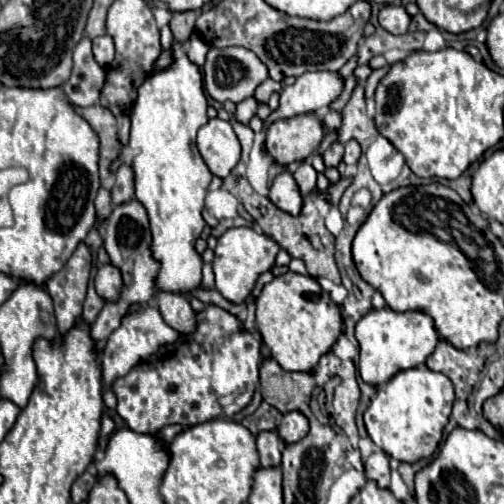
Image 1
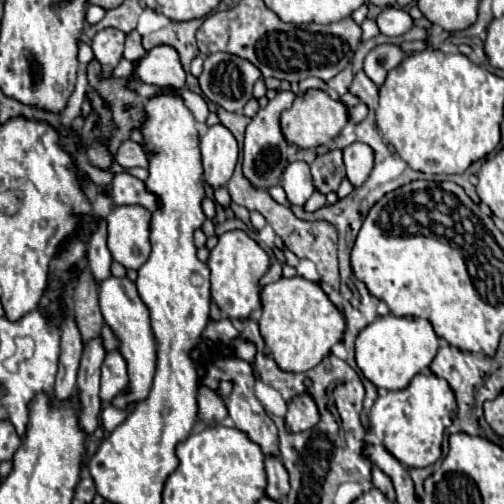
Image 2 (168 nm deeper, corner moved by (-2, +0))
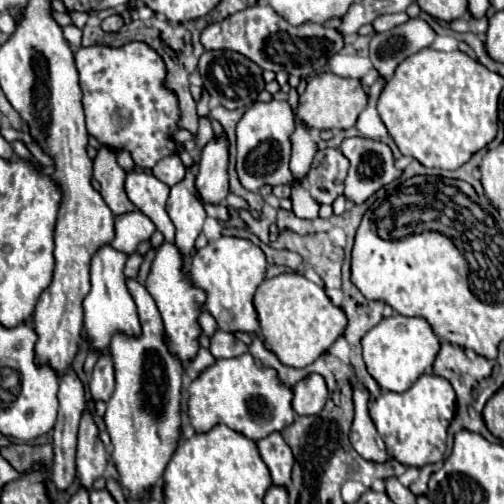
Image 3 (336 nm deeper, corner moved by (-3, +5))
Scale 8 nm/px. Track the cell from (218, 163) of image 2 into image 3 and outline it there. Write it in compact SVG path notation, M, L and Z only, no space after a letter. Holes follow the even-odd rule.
M214 136L200 152L196 188L204 202L220 204L228 194L228 138Z

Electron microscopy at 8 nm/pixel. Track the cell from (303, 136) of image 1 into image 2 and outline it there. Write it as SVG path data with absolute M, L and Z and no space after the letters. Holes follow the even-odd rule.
M307 89L305 93L301 93L293 107L283 111L281 115L281 129L287 137L287 141L295 143L301 149L309 149L309 147L319 147L329 143L333 137L337 137L341 133L341 129L347 125L349 115L347 115L347 105L341 103L339 99L333 99L327 91L321 89Z

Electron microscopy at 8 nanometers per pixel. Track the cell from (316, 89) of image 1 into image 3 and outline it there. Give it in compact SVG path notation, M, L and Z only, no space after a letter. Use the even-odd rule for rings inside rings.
M270 100L256 102L250 106L242 120L236 126L236 170L242 186L246 190L258 192L262 186L278 186L278 184L294 184L290 174L290 136L294 132L294 112L286 100Z

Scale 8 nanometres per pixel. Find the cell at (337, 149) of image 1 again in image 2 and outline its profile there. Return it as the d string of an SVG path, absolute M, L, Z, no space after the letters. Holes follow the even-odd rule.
M335 149L325 155L319 155L311 163L311 175L313 175L313 185L321 195L337 191L339 183L345 179L345 165L341 151Z

